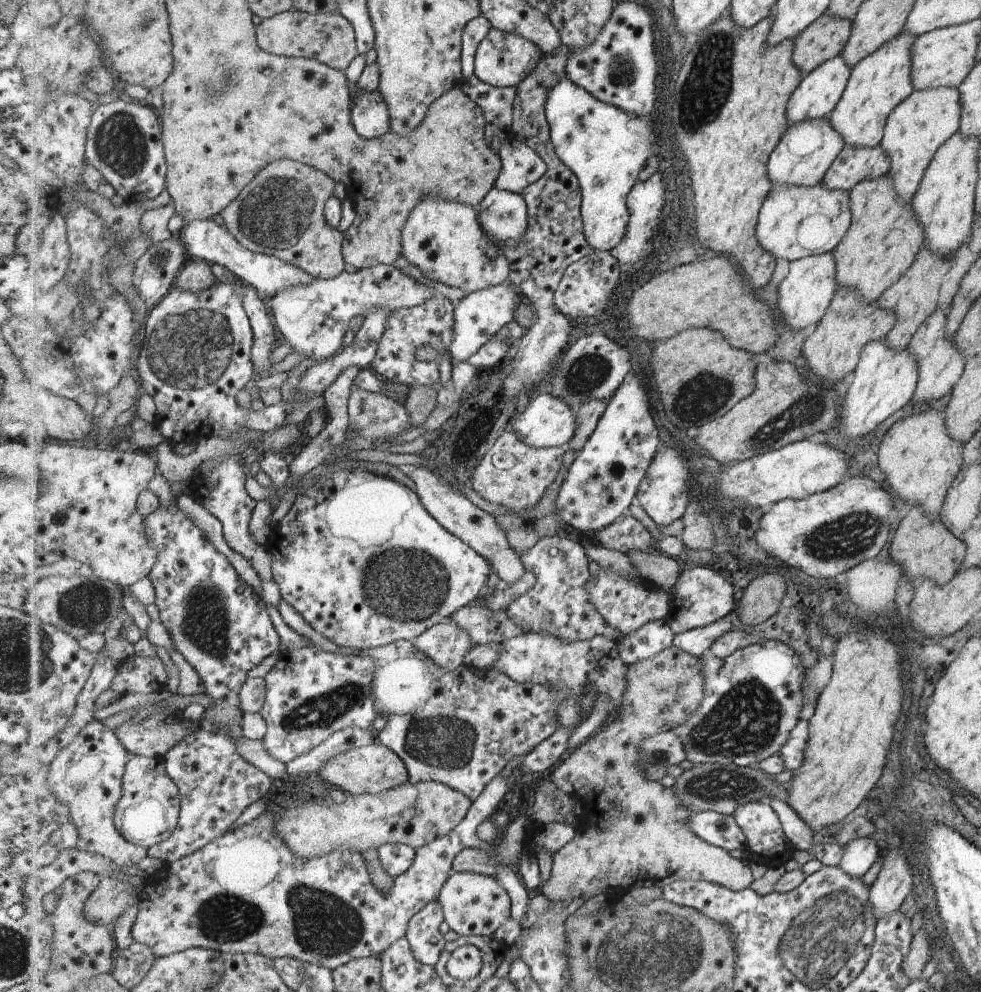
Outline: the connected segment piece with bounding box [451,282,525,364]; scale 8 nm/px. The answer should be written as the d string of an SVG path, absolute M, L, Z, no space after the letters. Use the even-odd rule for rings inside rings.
M508 282L496 287L468 293L459 302L456 302L453 344L451 344L453 362L455 364L463 363L477 354L505 324L514 320L517 305L523 301L525 301L523 295L514 285Z

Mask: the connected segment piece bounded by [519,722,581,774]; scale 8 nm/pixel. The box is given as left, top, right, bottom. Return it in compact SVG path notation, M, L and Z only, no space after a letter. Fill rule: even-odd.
M577 722L575 726L561 726L550 729L550 734L541 740L541 744L537 744L537 748L533 748L526 755L522 764L519 766L523 773L525 772L541 772L546 774L551 772L551 766L559 763L569 753L567 751L567 742L571 738L574 728L579 726L581 722Z

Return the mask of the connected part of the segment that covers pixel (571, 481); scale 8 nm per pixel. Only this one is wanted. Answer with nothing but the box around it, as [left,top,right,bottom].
[555,373,659,537]

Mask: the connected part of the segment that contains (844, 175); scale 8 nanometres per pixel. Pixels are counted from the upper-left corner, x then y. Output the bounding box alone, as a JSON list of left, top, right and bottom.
[824,146,890,192]

